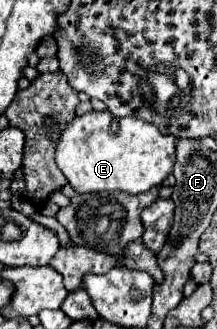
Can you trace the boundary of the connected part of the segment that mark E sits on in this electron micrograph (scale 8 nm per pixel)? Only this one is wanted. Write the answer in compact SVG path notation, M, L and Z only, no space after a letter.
M91 110L75 116L73 122L61 130L55 162L77 194L113 190L141 194L153 186L161 186L173 172L175 136L165 136L151 122L139 118L115 118L109 110Z

